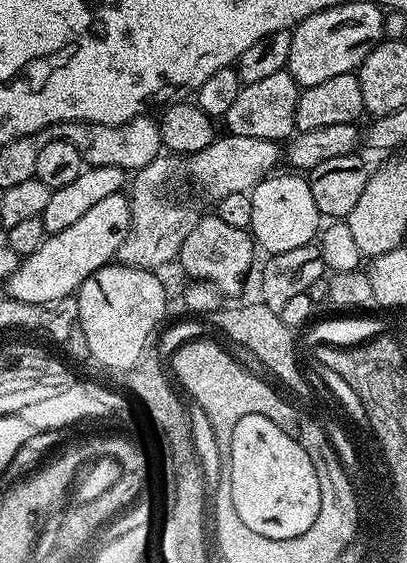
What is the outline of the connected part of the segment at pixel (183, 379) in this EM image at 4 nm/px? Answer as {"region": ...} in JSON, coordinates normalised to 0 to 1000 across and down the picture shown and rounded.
{"region":[[[514,604],[469,606],[440,616],[420,636],[420,663],[432,682],[445,691],[450,687],[457,700],[484,698],[472,718],[504,732],[504,741],[523,760],[528,798],[553,798],[553,783],[575,783],[572,762],[582,762],[602,741],[717,742],[722,721],[713,714],[700,714],[656,679],[639,677],[629,661],[595,650],[560,618],[550,620]]]}

